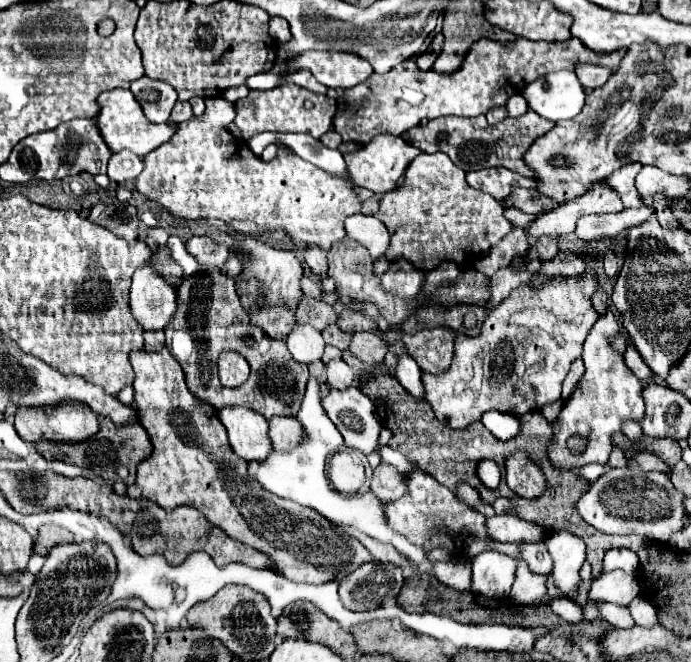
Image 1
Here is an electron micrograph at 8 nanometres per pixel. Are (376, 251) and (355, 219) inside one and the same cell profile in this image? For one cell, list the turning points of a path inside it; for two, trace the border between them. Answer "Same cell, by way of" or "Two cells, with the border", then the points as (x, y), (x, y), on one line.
Same cell, by way of (371, 234)

